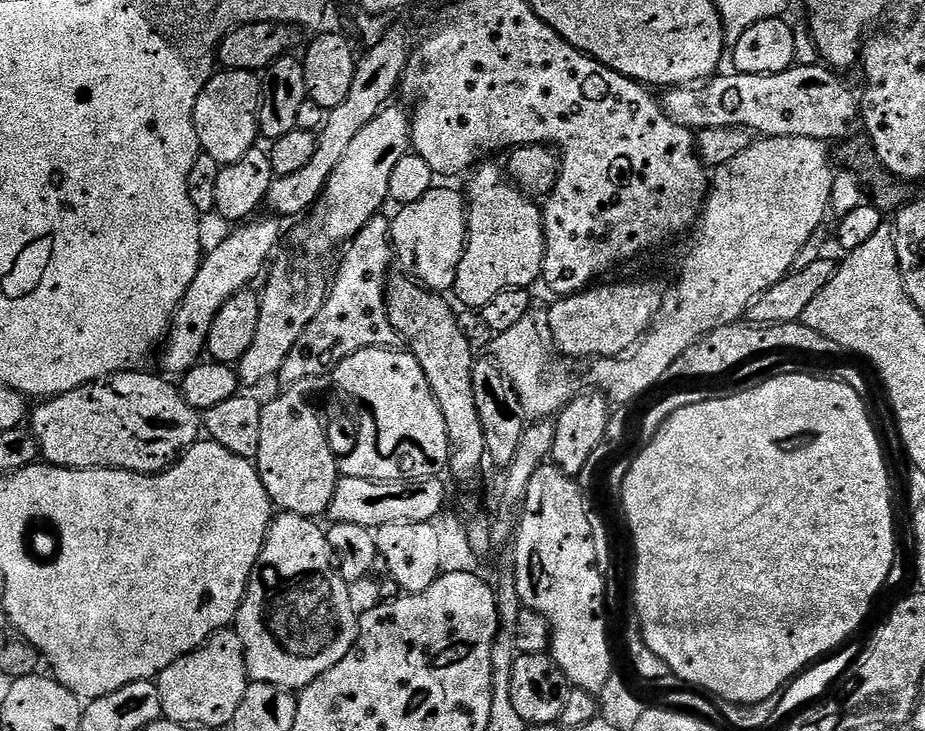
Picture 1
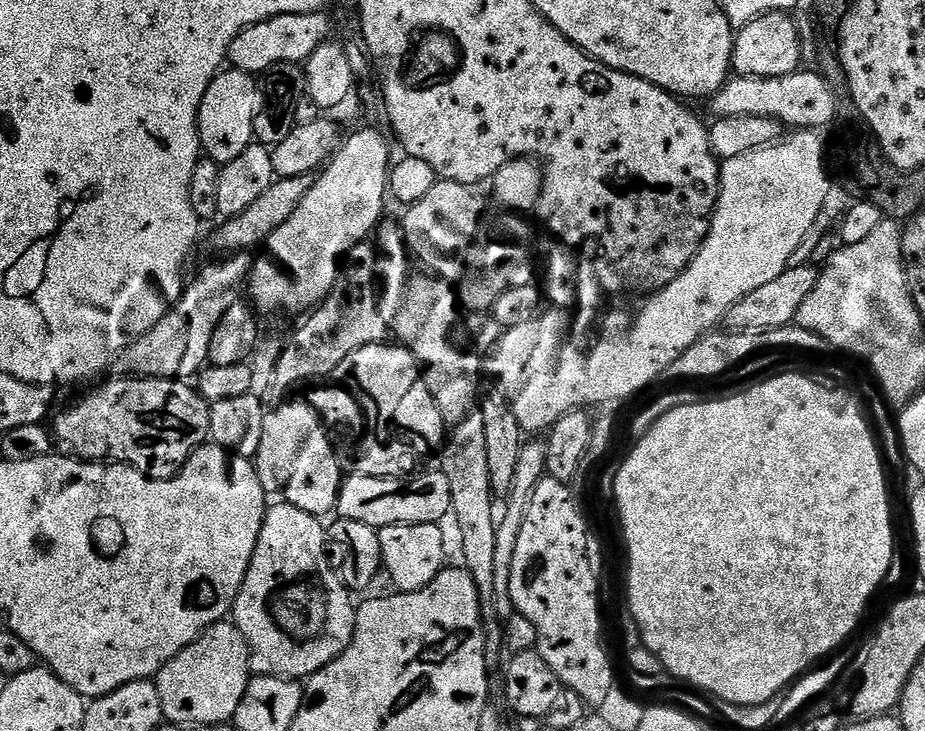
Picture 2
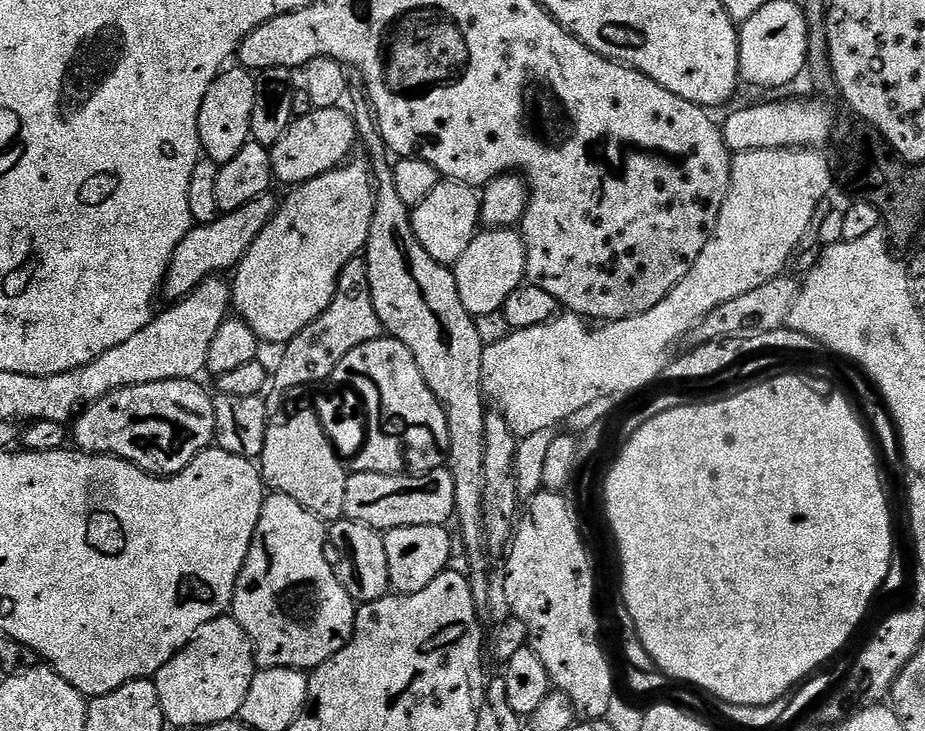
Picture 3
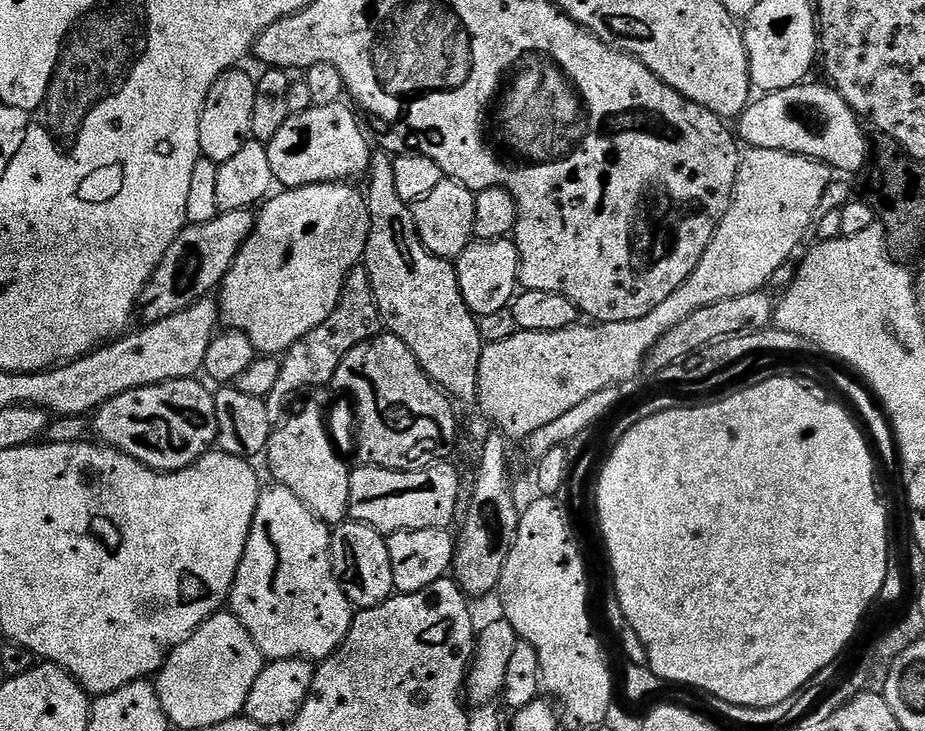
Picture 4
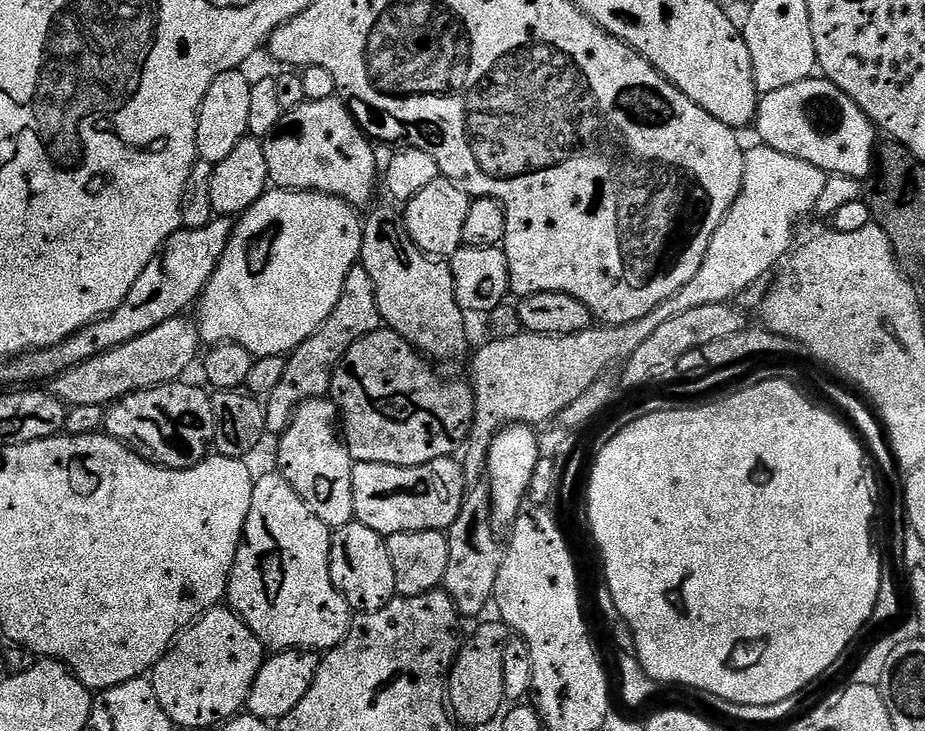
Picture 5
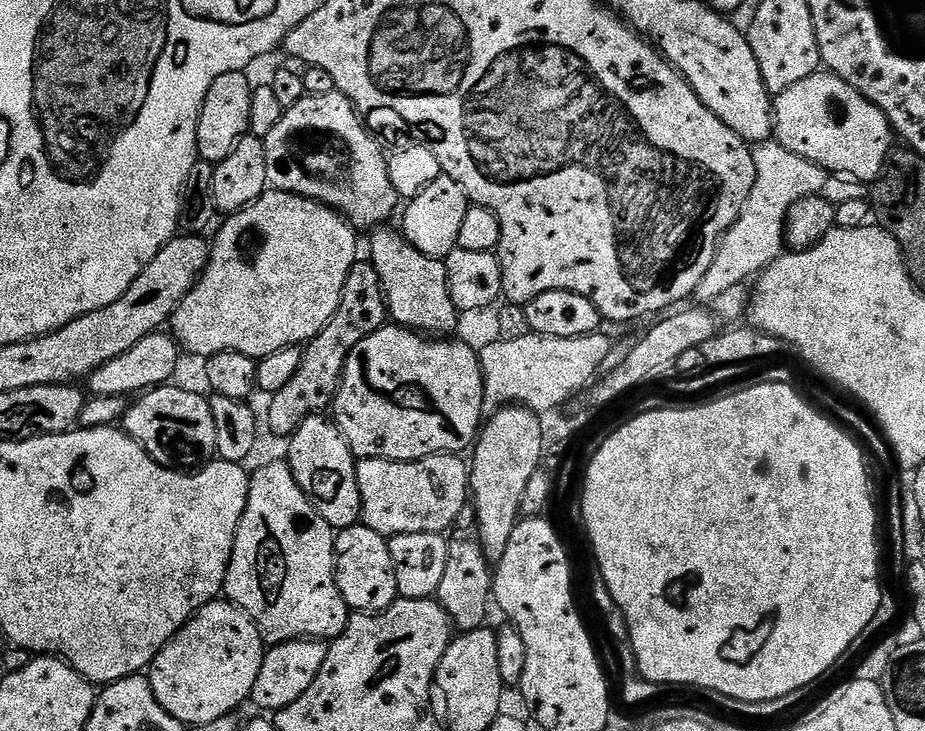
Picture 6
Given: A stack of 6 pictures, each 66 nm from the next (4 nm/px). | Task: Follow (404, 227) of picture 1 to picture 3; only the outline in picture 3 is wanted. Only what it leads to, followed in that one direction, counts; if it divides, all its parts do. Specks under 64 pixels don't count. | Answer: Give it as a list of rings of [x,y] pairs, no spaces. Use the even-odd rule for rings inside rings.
[[[441,179],[440,184],[434,186],[434,190],[430,190],[430,194],[426,194],[426,198],[422,198],[422,202],[411,209],[411,213],[412,229],[418,242],[422,242],[422,250],[426,250],[426,254],[430,254],[430,258],[434,258],[439,264],[454,266],[458,262],[458,258],[462,258],[462,254],[466,254],[466,246],[470,246],[470,242],[482,228],[480,192],[473,185],[460,184],[456,180]]]

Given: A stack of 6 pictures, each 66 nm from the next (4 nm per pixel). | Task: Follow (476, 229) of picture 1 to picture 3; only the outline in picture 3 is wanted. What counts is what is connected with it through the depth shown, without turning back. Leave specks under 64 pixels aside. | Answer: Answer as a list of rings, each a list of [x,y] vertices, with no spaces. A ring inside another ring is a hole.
[[[510,228],[481,231],[470,242],[470,246],[466,246],[466,254],[462,254],[462,258],[458,258],[458,262],[454,265],[458,298],[462,298],[462,306],[466,306],[466,310],[474,318],[482,314],[494,314],[501,311],[506,298],[510,298],[510,294],[514,294],[514,290],[518,290],[525,283],[527,270],[528,255],[524,237],[519,231]]]

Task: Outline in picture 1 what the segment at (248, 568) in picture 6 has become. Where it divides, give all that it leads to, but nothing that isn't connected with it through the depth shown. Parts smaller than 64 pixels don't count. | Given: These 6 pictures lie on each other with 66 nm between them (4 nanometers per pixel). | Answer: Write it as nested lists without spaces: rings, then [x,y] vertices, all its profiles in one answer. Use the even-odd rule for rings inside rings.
[[[280,512],[268,530],[260,562],[248,580],[248,593],[234,621],[234,630],[242,638],[249,681],[289,690],[305,688],[350,654],[360,632],[358,614],[351,605],[349,581],[343,580],[334,567],[334,553],[328,547],[325,529],[316,524],[319,523],[315,519]]]

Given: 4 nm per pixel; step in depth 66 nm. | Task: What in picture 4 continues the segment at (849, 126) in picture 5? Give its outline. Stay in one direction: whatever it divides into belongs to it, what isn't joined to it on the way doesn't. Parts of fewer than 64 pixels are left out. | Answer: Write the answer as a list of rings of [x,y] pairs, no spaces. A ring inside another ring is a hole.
[[[812,83],[795,84],[786,90],[769,92],[756,98],[760,100],[753,99],[738,118],[739,139],[748,148],[782,150],[808,156],[837,173],[863,173],[865,164],[869,163],[869,137],[864,136],[860,129],[861,117],[838,95],[835,88],[827,83]]]

